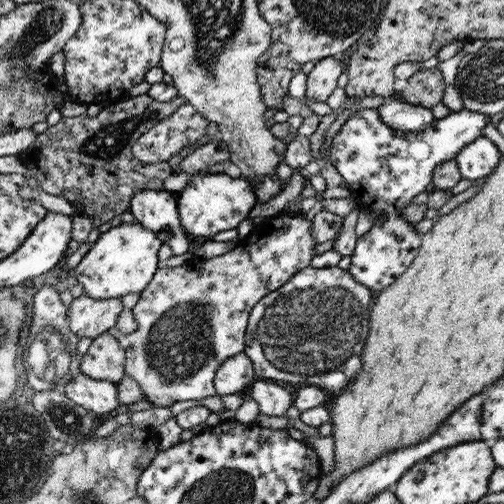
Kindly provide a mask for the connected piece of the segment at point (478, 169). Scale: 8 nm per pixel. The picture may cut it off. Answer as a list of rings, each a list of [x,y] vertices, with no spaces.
[[[484,136],[468,144],[454,158],[463,178],[478,180],[492,174],[500,162],[500,150]]]

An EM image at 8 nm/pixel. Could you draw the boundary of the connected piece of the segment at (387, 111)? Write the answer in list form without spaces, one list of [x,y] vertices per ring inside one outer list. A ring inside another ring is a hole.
[[[401,100],[384,104],[376,110],[387,126],[400,131],[420,133],[429,128],[428,124],[434,122],[434,116],[430,109]]]

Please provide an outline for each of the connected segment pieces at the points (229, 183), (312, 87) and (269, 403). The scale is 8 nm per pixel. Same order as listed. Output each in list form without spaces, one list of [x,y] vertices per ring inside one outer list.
[[[198,172],[192,176],[188,185],[176,194],[180,224],[193,236],[213,238],[218,232],[237,228],[251,210],[257,205],[256,193],[250,181],[232,178],[228,174]]]
[[[326,57],[316,61],[312,72],[307,74],[307,100],[318,100],[326,103],[330,94],[334,92],[338,85],[338,78],[344,73],[344,64],[342,60],[333,57]]]
[[[263,379],[255,380],[248,388],[248,398],[254,399],[260,414],[266,416],[284,416],[293,405],[290,391],[281,384]]]

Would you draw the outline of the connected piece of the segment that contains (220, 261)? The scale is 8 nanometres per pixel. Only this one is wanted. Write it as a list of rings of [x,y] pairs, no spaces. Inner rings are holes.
[[[281,213],[275,215],[267,220],[261,220],[256,228],[250,232],[250,234],[239,242],[229,252],[210,258],[200,259],[193,258],[183,265],[176,267],[160,266],[159,269],[152,276],[152,280],[148,282],[148,286],[140,292],[139,300],[132,308],[132,314],[138,327],[130,334],[124,334],[115,326],[110,328],[108,332],[116,337],[118,343],[122,348],[126,350],[126,373],[132,377],[138,384],[140,384],[140,390],[144,391],[144,400],[151,402],[152,406],[168,406],[170,407],[174,402],[182,402],[182,400],[200,400],[204,397],[216,395],[216,389],[214,388],[214,378],[216,378],[216,371],[218,367],[228,358],[243,352],[246,347],[245,332],[248,326],[248,320],[250,316],[250,310],[258,304],[258,301],[266,296],[269,292],[278,290],[281,286],[284,286],[296,272],[300,269],[310,267],[311,260],[314,258],[314,248],[318,246],[314,235],[312,235],[312,221],[306,220],[304,215]]]

